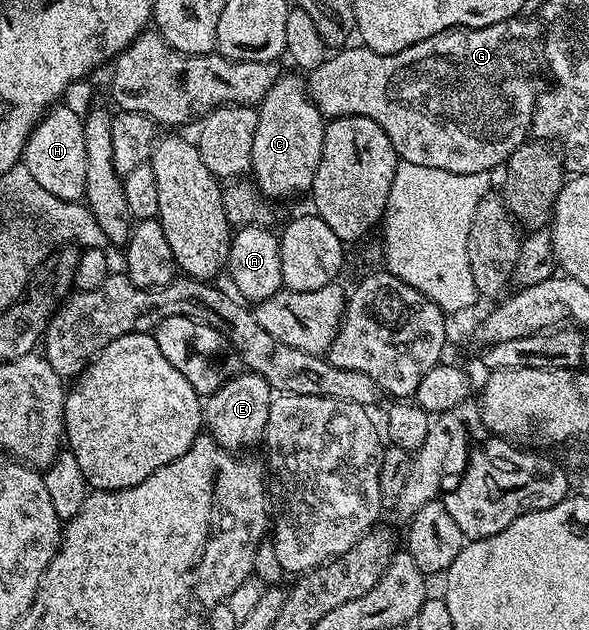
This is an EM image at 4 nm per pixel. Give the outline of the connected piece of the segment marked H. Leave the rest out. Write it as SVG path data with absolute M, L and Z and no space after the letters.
M62 102L49 108L28 136L22 164L30 170L30 174L34 174L34 182L38 182L42 190L50 190L54 198L62 198L69 202L83 201L88 179L86 134L82 117L74 114L74 110L70 110Z

